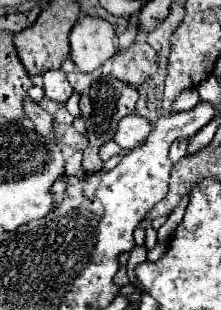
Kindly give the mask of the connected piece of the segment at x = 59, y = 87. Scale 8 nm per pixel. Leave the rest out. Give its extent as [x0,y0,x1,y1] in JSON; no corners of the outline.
[44,69,74,103]

